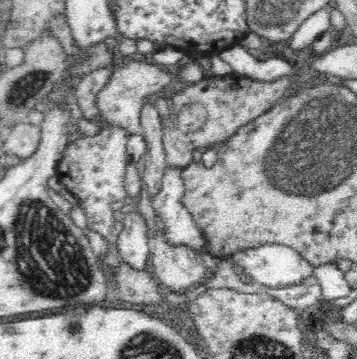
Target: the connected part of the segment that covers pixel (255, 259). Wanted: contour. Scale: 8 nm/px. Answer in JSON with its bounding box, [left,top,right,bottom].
[227,244,314,288]

